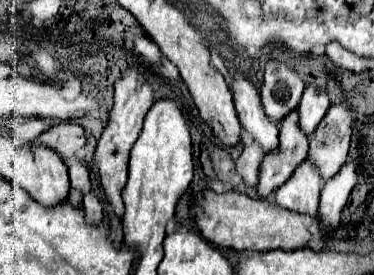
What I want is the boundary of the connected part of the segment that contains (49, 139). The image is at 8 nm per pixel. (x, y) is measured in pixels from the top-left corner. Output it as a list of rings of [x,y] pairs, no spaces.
[[[62,122],[62,124],[46,130],[44,134],[40,134],[36,138],[36,144],[44,144],[46,148],[54,150],[60,158],[68,158],[68,156],[74,156],[86,144],[86,138],[84,138],[84,130],[80,126]]]

